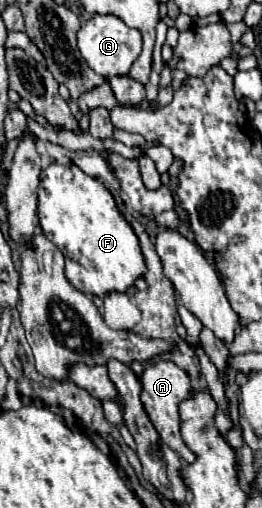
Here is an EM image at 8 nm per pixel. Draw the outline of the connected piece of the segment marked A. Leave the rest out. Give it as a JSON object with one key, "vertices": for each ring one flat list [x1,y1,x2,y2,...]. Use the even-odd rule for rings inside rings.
{"vertices":[[158,361,158,363,154,363,154,367,144,369,140,381,142,381,142,403,144,403,144,409,146,409,152,425,156,427,160,439,172,451,176,451,184,463,194,463,196,455,186,447,186,443,180,437,180,423,182,421,180,421,180,415,178,415,180,403,194,395,190,377,180,367,176,367,172,361]]}

